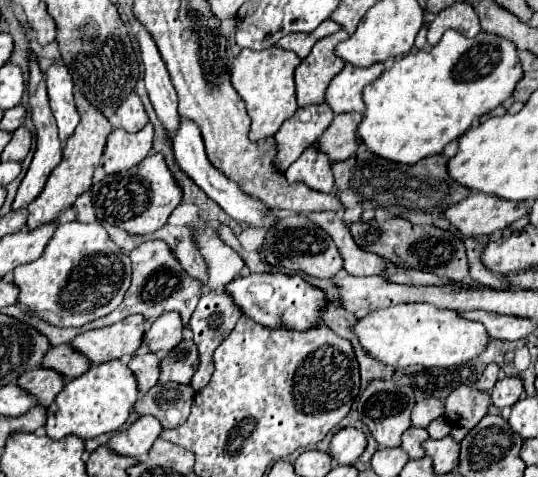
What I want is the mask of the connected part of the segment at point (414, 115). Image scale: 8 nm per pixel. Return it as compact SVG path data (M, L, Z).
M448 30L442 40L424 54L424 50L416 50L414 54L406 54L402 58L386 64L384 72L378 80L368 84L362 92L366 112L358 126L358 140L364 142L366 150L384 160L400 162L400 164L416 164L426 156L440 154L442 148L460 138L470 124L500 106L506 98L512 96L514 86L522 78L522 66L518 62L516 46L500 36L480 32L476 38L464 38L460 32Z

